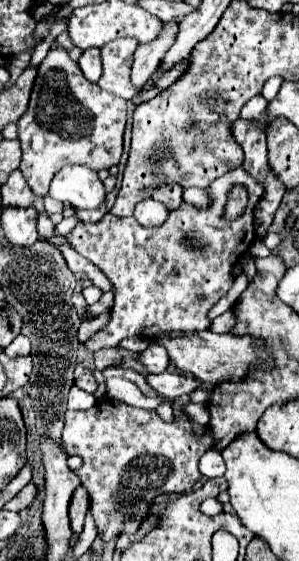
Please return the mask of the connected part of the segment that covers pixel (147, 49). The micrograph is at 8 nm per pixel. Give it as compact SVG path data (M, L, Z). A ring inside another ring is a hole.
M165 22L165 34L161 34L153 44L141 44L135 50L133 68L131 68L131 82L133 86L143 86L149 76L153 74L153 68L157 68L157 60L169 50L169 44L173 44L173 36L177 34L177 22L173 24Z

